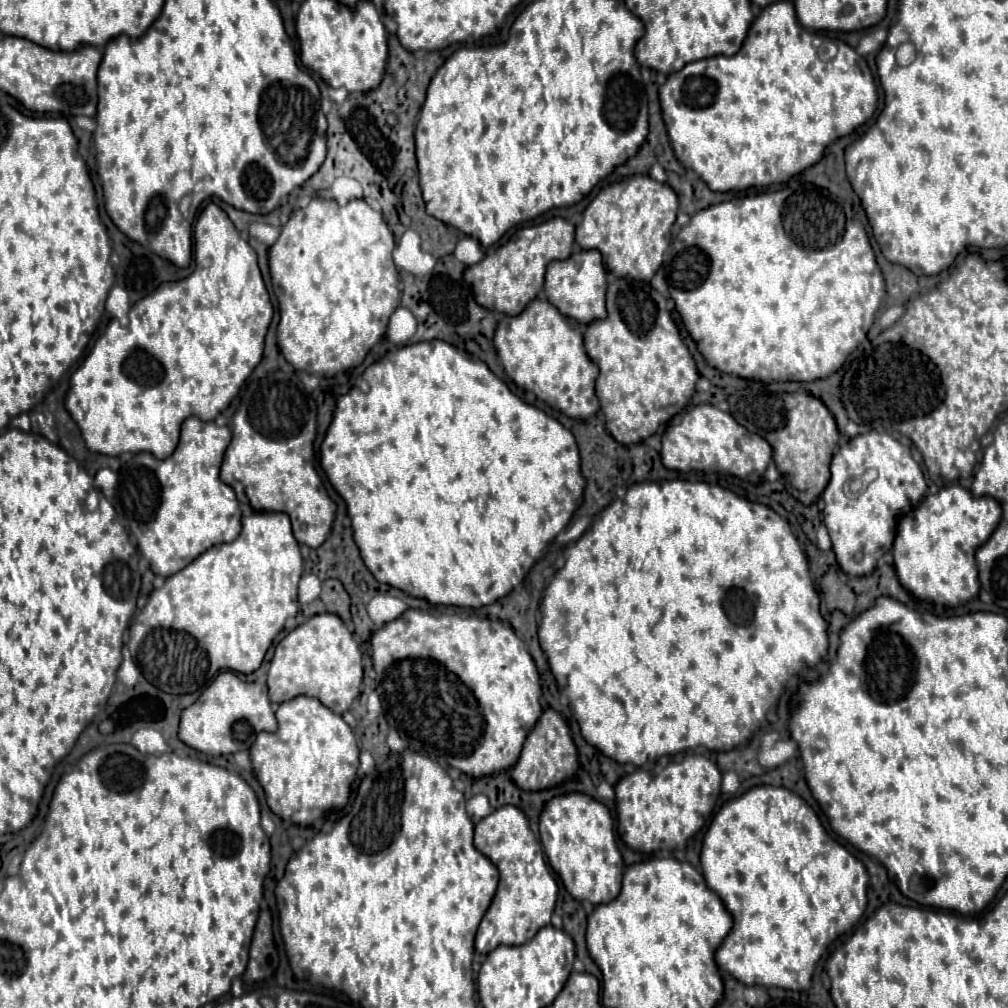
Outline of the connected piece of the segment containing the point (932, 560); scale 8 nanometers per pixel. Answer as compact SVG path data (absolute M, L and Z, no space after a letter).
M953 485L941 489L937 495L927 495L921 505L899 519L897 537L893 545L895 571L901 585L917 599L927 599L931 603L941 603L945 607L959 607L979 595L979 577L975 565L975 551L991 537L1001 521L1001 507L991 497L971 497L971 491Z

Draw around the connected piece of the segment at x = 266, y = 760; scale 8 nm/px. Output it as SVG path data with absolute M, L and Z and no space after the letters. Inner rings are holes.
M299 695L287 703L281 703L277 709L279 729L277 733L261 731L251 745L251 761L255 775L265 789L267 803L271 811L283 821L291 821L299 827L311 827L331 809L343 809L351 797L351 785L357 777L359 767L359 745L351 727L343 721L341 715L335 715L319 699Z

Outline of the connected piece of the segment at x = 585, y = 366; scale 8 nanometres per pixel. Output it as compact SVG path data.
M535 299L517 317L505 317L495 331L499 361L521 389L533 391L539 399L559 409L571 419L589 419L599 411L595 381L599 367L587 357L583 347L583 325L561 315L549 301Z

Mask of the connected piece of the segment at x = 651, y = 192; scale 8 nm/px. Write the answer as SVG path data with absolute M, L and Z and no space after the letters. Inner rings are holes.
M635 175L621 183L611 183L609 187L601 189L601 193L589 203L583 213L581 225L577 225L575 241L581 249L597 249L601 251L607 271L617 279L637 279L637 281L651 281L651 277L661 269L665 253L671 245L671 229L677 219L677 195L667 183L659 183L645 175Z

